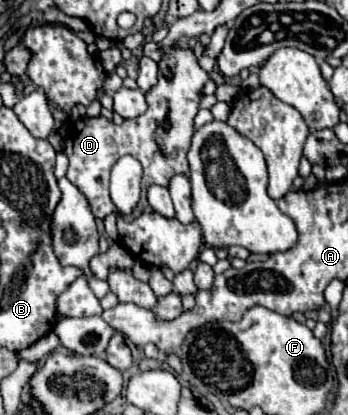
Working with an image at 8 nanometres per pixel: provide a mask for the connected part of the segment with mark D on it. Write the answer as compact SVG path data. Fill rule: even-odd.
M174 45L164 49L162 59L158 61L158 83L146 93L148 109L144 115L128 121L124 119L122 125L114 125L104 117L96 117L96 119L84 117L74 123L64 143L64 151L70 159L66 177L86 195L92 207L92 213L96 217L104 219L108 213L118 215L118 209L110 199L108 185L110 185L110 169L122 155L136 157L144 167L142 197L130 215L120 215L126 221L132 221L142 213L142 207L146 205L148 185L152 183L166 185L170 181L170 175L176 175L176 173L184 175L188 171L186 153L194 133L194 117L198 113L198 103L200 103L198 93L208 79L210 77L198 65L194 51L186 45ZM152 143L160 147L160 153L152 153L152 147L154 147Z

